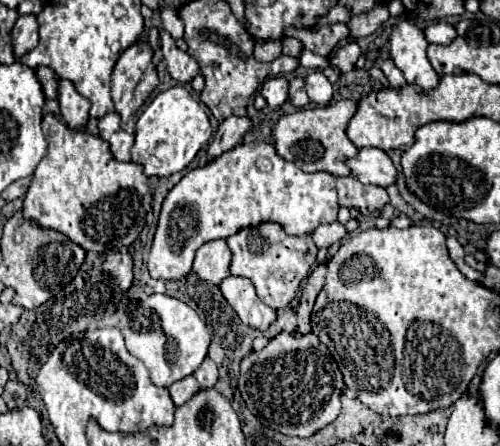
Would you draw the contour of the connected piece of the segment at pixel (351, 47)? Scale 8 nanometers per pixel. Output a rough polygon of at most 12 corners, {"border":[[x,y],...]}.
{"border":[[356,42],[340,46],[328,62],[346,74],[362,50]]}

